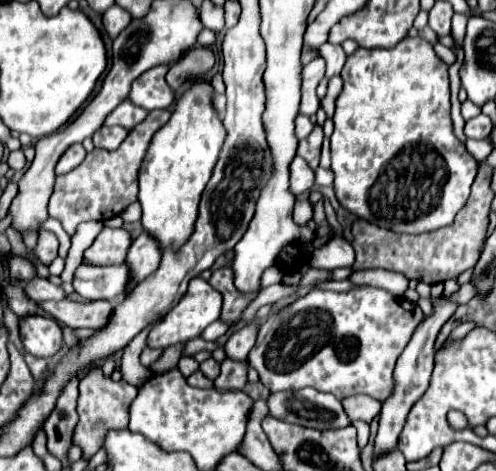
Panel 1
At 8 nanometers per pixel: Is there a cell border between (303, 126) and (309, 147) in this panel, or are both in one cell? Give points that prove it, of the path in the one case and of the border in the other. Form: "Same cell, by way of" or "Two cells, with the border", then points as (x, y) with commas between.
Two cells, with the border (299, 141), (301, 141), (301, 139), (305, 139), (305, 137), (308, 137), (311, 134), (311, 131), (313, 131), (313, 127), (315, 127), (314, 124)

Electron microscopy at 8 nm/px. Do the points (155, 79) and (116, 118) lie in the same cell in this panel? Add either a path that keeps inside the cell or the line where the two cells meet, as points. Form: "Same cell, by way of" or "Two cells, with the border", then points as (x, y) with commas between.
Two cells, with the border (128, 98), (129, 101), (133, 103), (133, 105), (143, 108), (144, 110), (149, 110), (150, 112)

